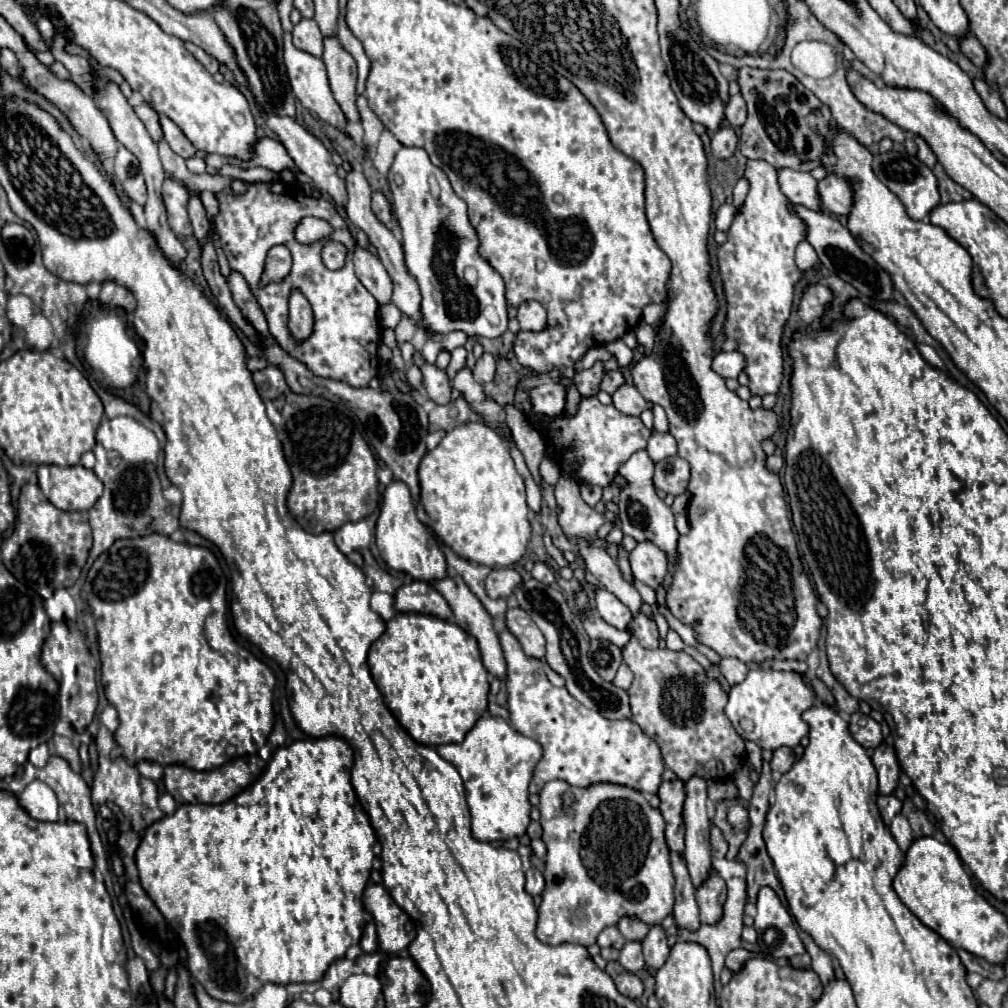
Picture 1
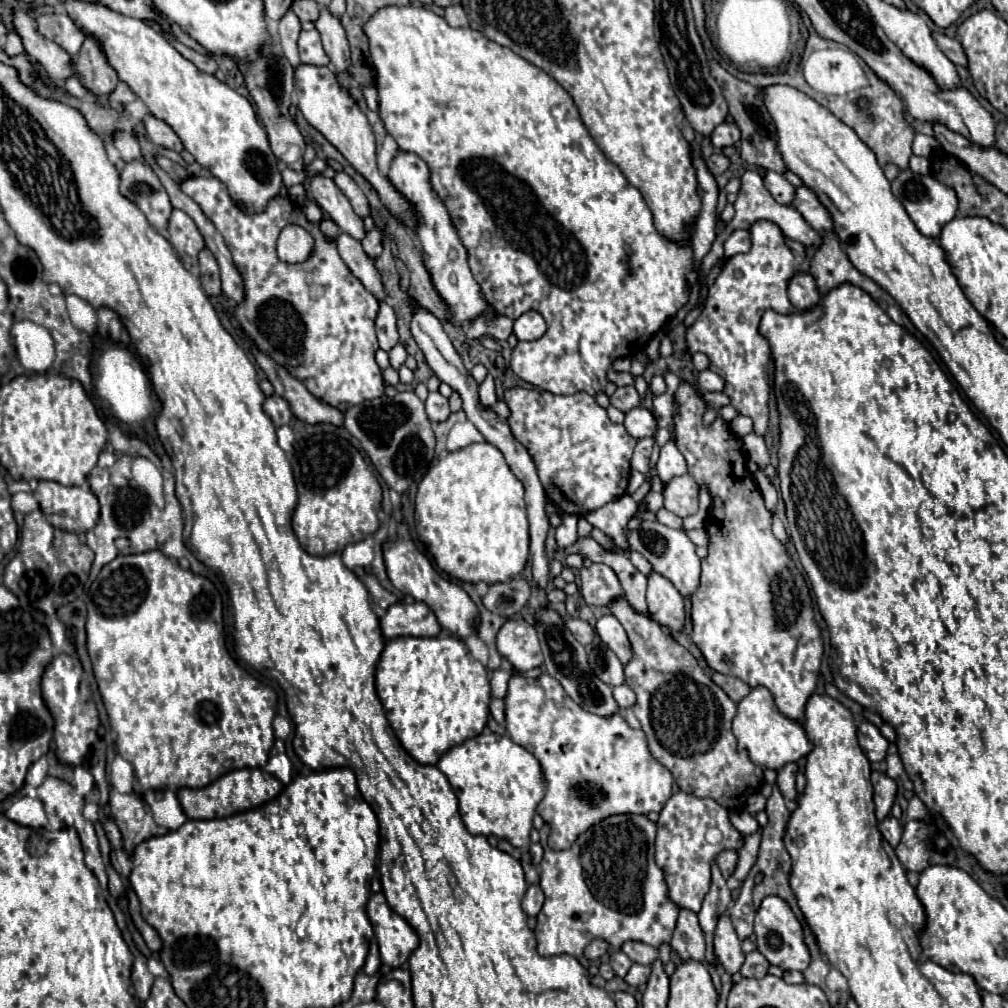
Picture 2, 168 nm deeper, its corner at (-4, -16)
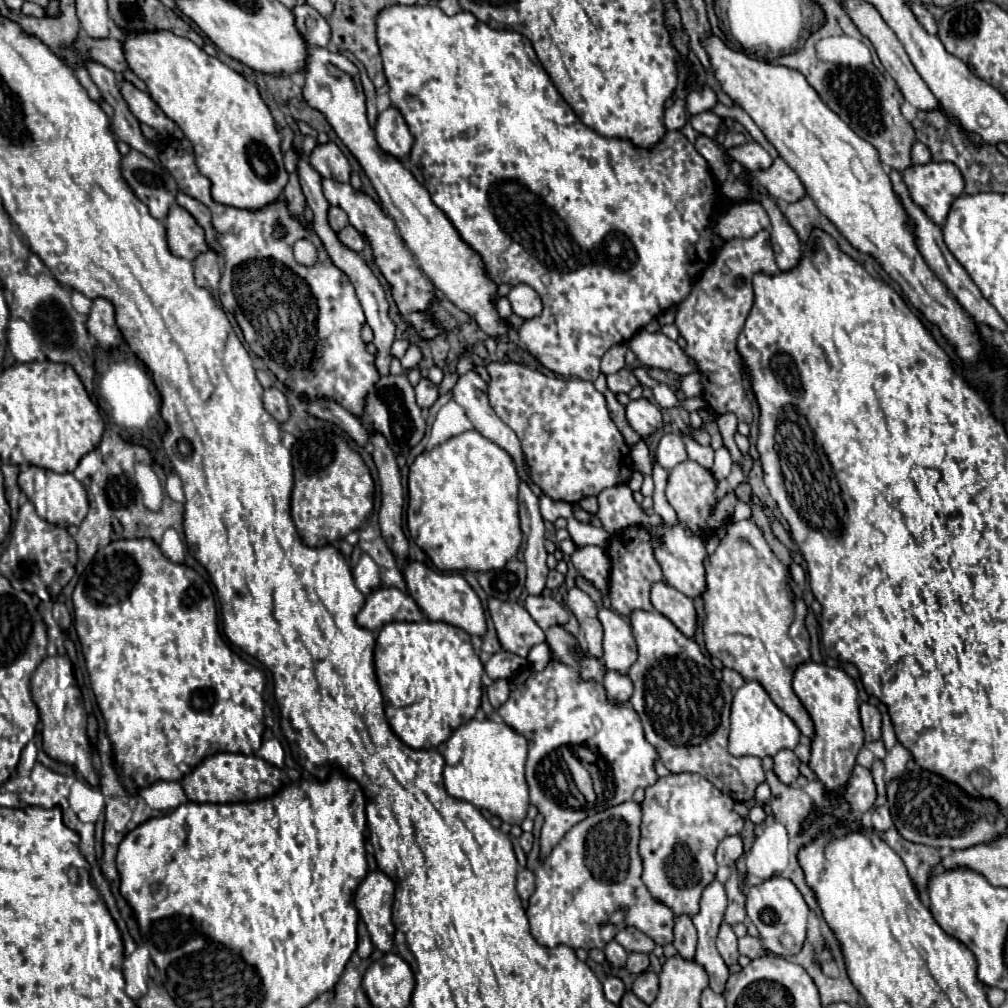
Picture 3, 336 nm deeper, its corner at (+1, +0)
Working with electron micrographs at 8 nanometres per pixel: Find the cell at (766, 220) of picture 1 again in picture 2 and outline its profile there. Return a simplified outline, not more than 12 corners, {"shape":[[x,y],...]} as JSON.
{"shape":[[751,228],[687,330],[755,434],[769,424],[765,310],[793,314],[781,228]]}

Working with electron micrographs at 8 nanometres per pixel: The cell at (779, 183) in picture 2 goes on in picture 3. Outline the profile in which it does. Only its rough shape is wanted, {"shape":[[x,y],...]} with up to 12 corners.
{"shape":[[758,142],[728,148],[744,168],[768,168],[770,154]]}

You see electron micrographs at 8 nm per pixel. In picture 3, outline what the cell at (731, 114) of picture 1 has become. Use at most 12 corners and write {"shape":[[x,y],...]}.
{"shape":[[712,112],[692,116],[696,132],[714,138],[722,118]]}

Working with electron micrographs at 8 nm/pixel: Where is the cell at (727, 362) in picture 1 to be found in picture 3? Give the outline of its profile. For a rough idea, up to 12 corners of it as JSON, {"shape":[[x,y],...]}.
{"shape":[[640,330],[626,342],[648,368],[676,374],[696,364],[662,332]]}

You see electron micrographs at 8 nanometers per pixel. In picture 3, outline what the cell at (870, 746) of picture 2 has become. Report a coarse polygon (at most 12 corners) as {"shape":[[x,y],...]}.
{"shape":[[868,702],[860,704],[866,742],[880,740],[882,716]]}

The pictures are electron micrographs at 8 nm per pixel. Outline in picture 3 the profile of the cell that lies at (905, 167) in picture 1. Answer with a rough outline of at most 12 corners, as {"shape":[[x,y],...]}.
{"shape":[[952,162],[902,172],[912,200],[944,224],[964,178]]}

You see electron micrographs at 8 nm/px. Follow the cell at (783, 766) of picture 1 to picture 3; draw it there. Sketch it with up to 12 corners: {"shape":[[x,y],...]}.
{"shape":[[792,750],[774,756],[774,772],[784,784],[800,776],[800,760]]}

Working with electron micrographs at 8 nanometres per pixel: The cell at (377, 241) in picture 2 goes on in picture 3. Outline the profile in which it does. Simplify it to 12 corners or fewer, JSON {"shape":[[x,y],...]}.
{"shape":[[354,226],[336,232],[346,248],[360,252],[366,246]]}

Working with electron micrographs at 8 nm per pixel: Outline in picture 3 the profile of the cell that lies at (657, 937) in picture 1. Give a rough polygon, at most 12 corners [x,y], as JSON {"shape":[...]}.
{"shape":[[642,972],[632,992],[646,1004],[658,994],[658,976]]}

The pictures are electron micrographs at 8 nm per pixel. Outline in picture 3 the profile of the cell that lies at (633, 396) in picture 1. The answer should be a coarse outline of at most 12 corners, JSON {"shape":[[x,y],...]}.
{"shape":[[630,400],[626,418],[642,438],[662,428],[660,408]]}

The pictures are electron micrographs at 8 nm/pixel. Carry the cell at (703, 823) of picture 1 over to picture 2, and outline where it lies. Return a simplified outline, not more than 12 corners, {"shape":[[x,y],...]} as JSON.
{"shape":[[711,864],[711,888],[699,910],[711,960],[711,932],[719,912],[731,902],[717,864]]}

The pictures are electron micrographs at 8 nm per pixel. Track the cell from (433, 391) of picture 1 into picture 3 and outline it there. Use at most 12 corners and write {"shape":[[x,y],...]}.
{"shape":[[428,378],[416,386],[420,408],[430,408],[438,398],[438,386]]}

